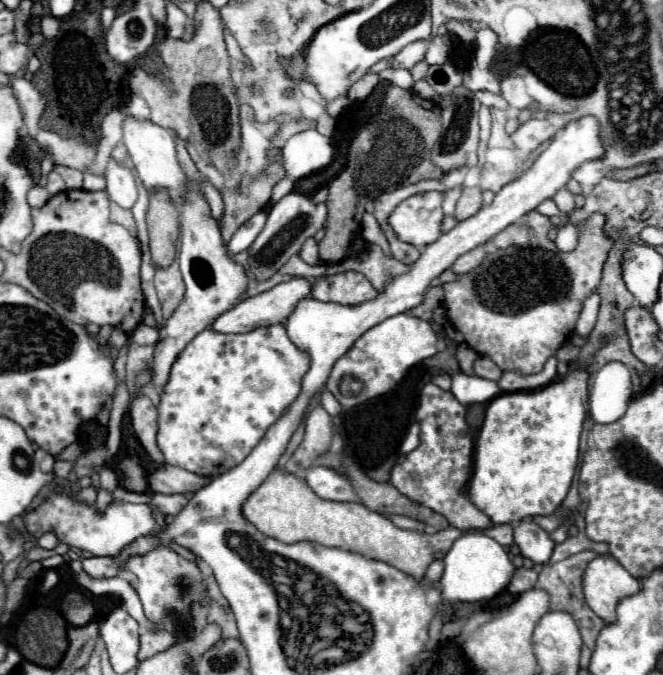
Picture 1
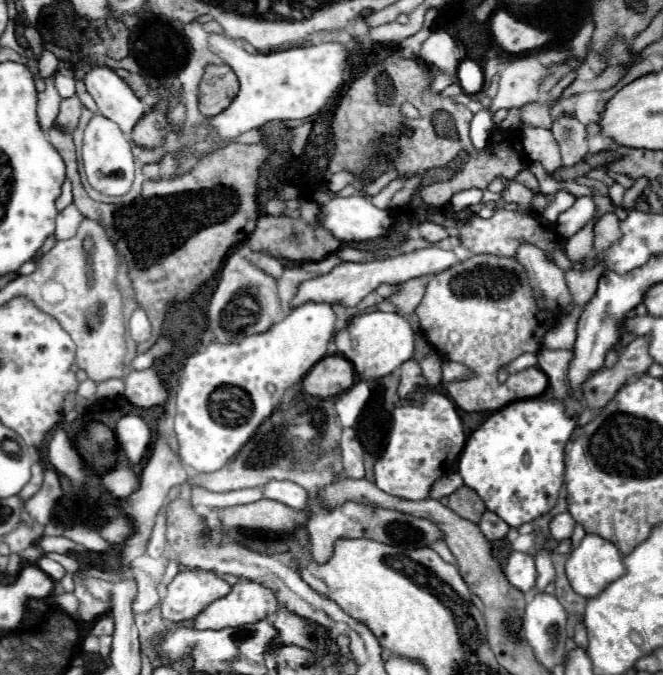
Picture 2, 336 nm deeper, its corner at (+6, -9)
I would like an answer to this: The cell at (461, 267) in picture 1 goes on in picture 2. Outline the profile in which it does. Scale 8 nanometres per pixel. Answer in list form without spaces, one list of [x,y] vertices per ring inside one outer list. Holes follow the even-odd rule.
[[[429,275],[425,277],[417,277],[417,279],[409,279],[401,285],[399,293],[395,293],[391,297],[391,303],[395,303],[403,315],[411,315],[415,311],[415,307],[421,303],[423,295],[425,295],[425,289],[427,289],[427,283],[429,283]]]

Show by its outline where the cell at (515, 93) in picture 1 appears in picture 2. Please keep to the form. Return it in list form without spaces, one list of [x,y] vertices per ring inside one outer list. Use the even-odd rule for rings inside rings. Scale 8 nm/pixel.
[[[521,125],[521,145],[531,161],[539,161],[547,173],[555,173],[561,169],[561,155],[557,141],[549,129]]]

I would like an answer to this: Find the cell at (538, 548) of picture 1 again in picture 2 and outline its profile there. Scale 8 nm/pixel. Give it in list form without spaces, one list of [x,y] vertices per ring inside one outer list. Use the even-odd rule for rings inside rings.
[[[513,551],[505,565],[505,577],[517,589],[521,589],[523,593],[529,593],[535,587],[535,579],[537,579],[533,555]]]

